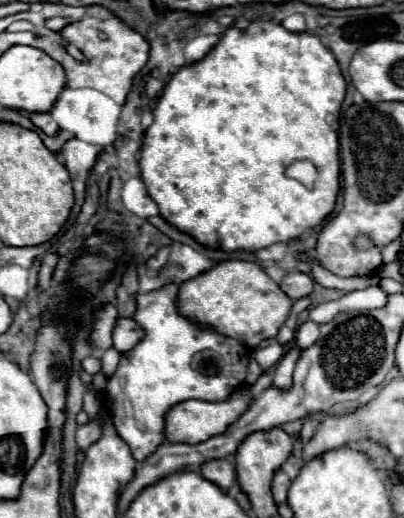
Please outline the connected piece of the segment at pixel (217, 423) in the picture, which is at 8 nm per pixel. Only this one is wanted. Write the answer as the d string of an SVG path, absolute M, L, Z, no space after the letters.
M263 372L255 384L251 384L249 388L243 390L235 390L227 400L223 402L203 402L203 400L185 400L181 404L175 404L173 408L169 408L169 412L165 414L165 440L167 442L185 442L185 444L199 444L211 436L217 436L221 432L227 430L229 424L233 424L249 406L249 400L263 392L265 388L269 388L273 382L273 374Z

